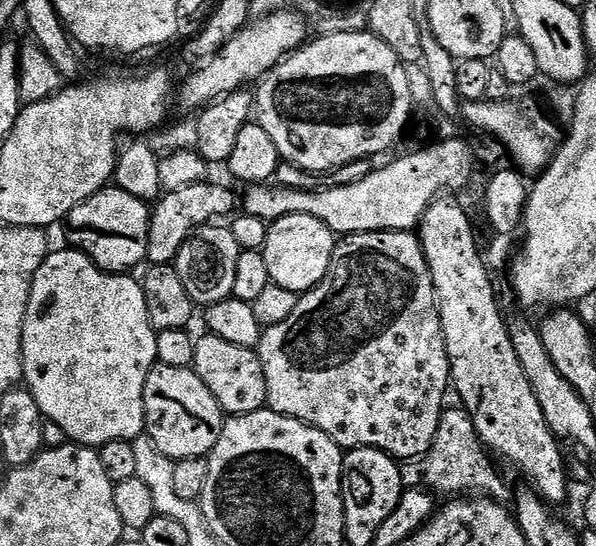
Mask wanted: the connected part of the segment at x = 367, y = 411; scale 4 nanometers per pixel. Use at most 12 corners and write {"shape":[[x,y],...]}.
{"shape":[[407,230],[346,234],[259,347],[267,406],[398,460],[450,393]]}

